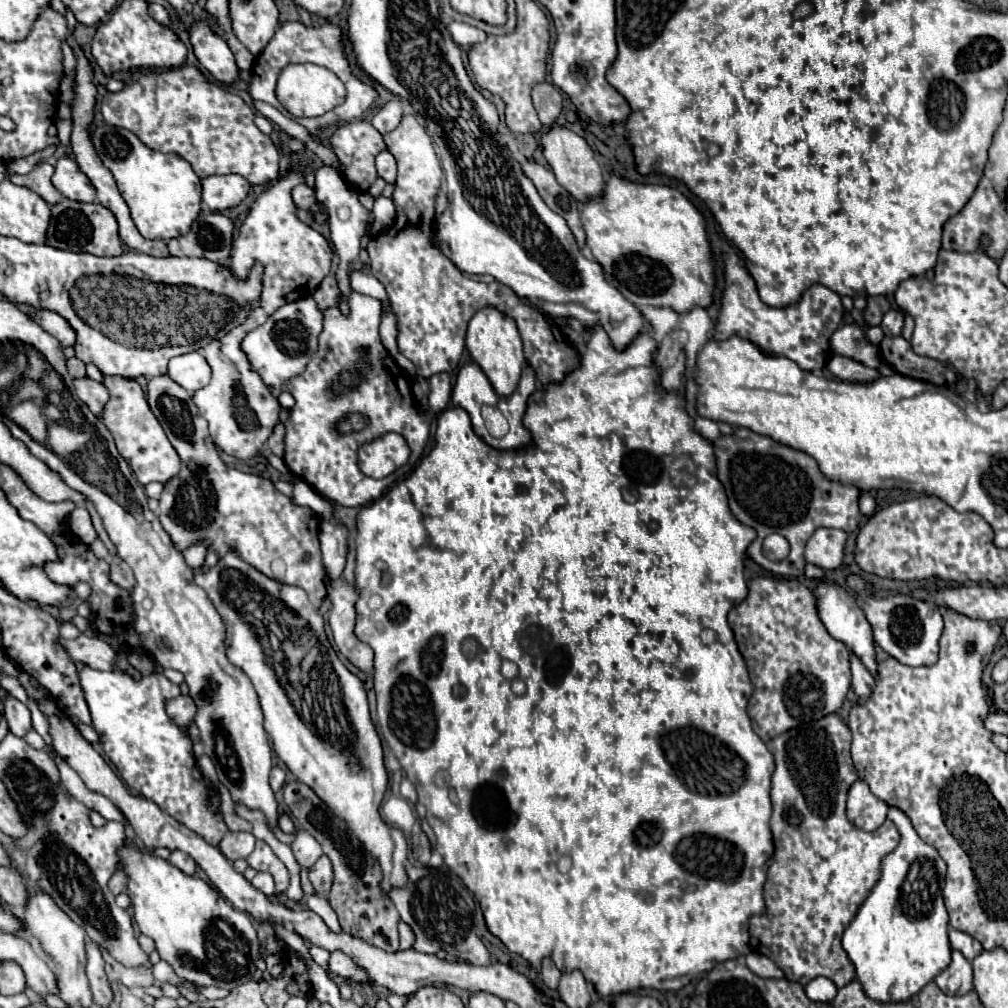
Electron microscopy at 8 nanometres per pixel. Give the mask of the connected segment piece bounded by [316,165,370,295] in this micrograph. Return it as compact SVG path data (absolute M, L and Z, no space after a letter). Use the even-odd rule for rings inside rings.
M320 167L316 171L316 199L318 203L326 209L328 213L328 225L330 225L330 241L334 243L334 253L338 255L340 259L340 269L336 273L336 279L338 279L338 287L344 295L350 293L350 281L348 281L348 271L346 271L346 265L354 259L358 259L358 253L360 253L360 241L362 241L362 235L368 233L368 211L360 205L358 201L358 193L350 187L350 183L346 183L344 175L334 169L334 167Z

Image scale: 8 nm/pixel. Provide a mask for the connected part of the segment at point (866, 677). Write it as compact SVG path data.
M850 653L850 669L852 669L852 689L856 691L858 701L868 699L868 695L874 689L874 677L870 675L870 671L866 671L866 667L862 667L862 661L854 653Z

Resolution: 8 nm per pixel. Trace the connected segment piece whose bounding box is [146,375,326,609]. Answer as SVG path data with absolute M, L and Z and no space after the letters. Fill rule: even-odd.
M168 375L148 379L146 399L150 411L156 415L182 459L180 473L166 483L160 495L160 523L172 537L174 547L184 551L192 543L210 541L206 567L216 565L230 547L236 547L246 563L270 579L302 587L308 593L310 603L318 609L326 597L326 567L318 543L320 519L316 519L314 511L310 507L294 505L290 497L278 493L272 481L262 475L232 469L230 477L230 469L220 459L218 451L214 451L212 441L206 443L206 419L192 403L188 391ZM304 553L312 555L308 563L302 561Z

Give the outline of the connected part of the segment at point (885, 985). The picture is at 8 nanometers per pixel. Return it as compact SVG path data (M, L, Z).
M890 807L888 819L898 827L900 843L882 859L880 879L846 927L842 947L854 963L856 979L868 997L906 1001L950 963L948 911L942 899L946 863L934 845L918 837L904 811Z

